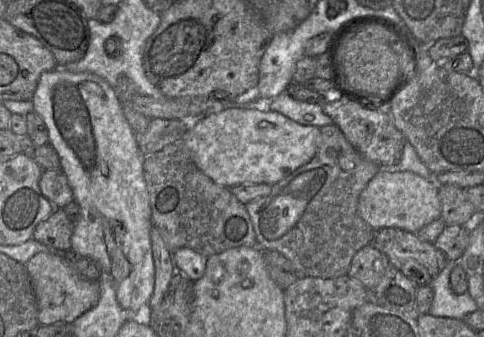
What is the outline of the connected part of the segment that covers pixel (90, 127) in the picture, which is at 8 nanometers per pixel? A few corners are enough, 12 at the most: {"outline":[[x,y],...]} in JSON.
{"outline":[[44,72],[32,98],[80,207],[70,251],[137,312],[155,267],[145,155],[115,91]]}

